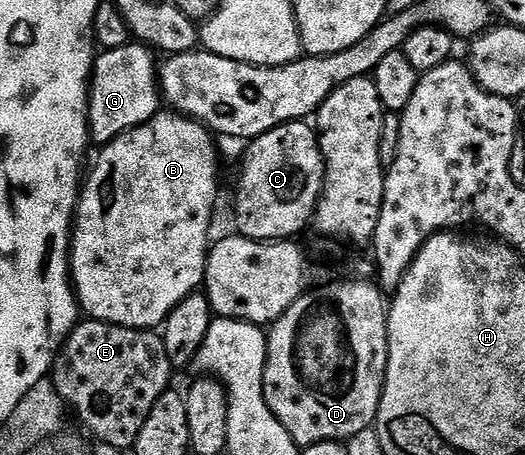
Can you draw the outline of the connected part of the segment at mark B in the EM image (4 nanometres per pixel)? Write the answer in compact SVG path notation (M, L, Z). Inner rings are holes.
M170 110L159 111L148 122L138 128L120 134L110 144L101 145L98 161L84 180L78 198L78 207L72 217L72 243L70 245L70 270L72 287L76 293L78 307L89 319L102 320L105 324L119 324L125 328L157 329L166 323L168 314L184 302L184 298L195 295L203 287L206 278L206 257L211 247L210 215L214 212L214 198L218 194L218 164L214 161L214 144L211 133L198 121L179 116Z

